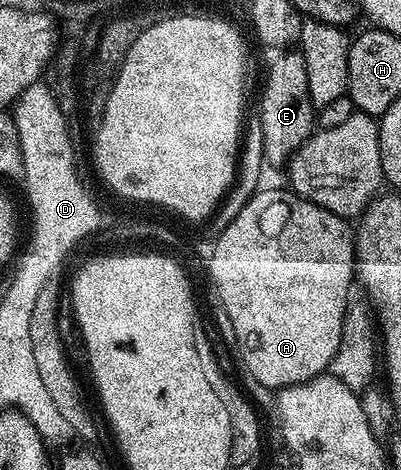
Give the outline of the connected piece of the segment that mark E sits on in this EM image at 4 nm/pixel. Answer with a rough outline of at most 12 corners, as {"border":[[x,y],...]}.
{"border":[[300,50],[272,55],[257,114],[266,160],[313,133]]}

